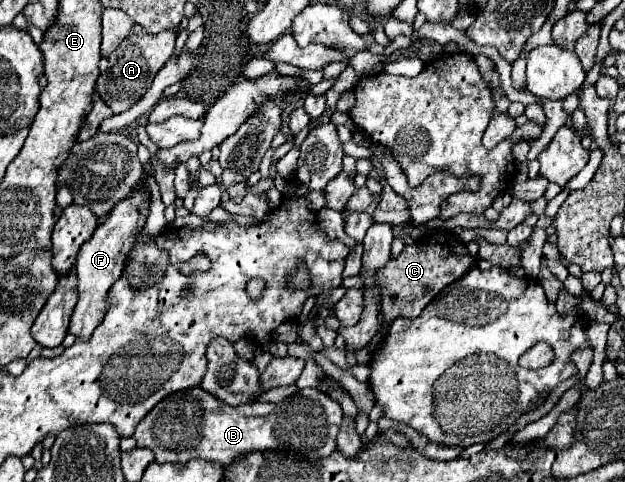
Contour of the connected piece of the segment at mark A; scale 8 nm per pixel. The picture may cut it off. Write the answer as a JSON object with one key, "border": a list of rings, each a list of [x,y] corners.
{"border":[[[165,30],[159,34],[131,34],[117,46],[117,50],[109,56],[109,68],[97,78],[97,92],[115,114],[131,108],[133,102],[137,102],[145,94],[157,70],[161,70],[161,66],[171,58],[175,50],[175,40],[177,32]]]}

